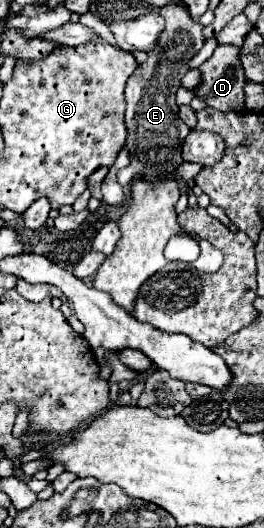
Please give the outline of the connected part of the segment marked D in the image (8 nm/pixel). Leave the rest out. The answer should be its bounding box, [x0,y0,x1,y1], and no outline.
[193,46,245,112]

